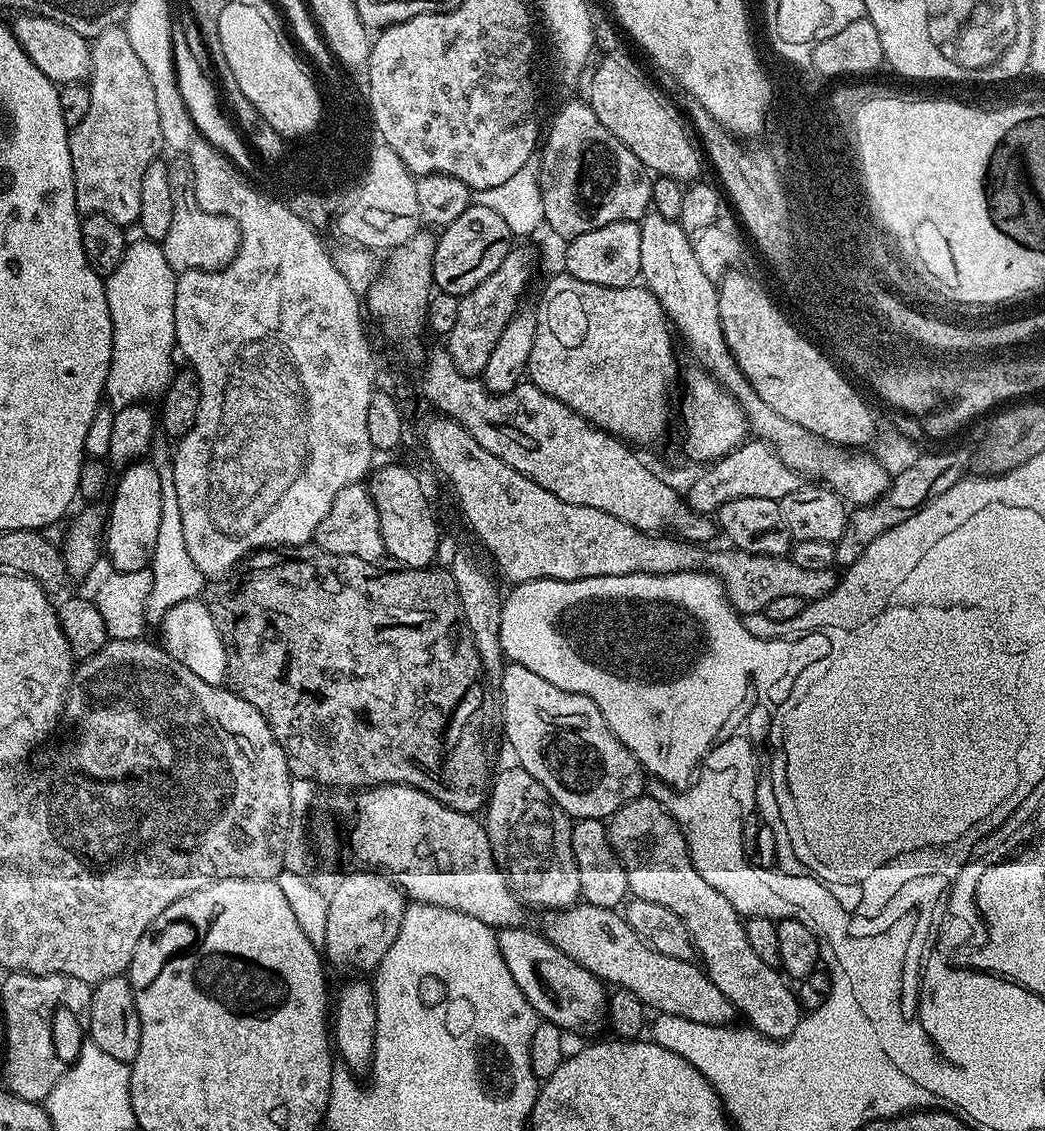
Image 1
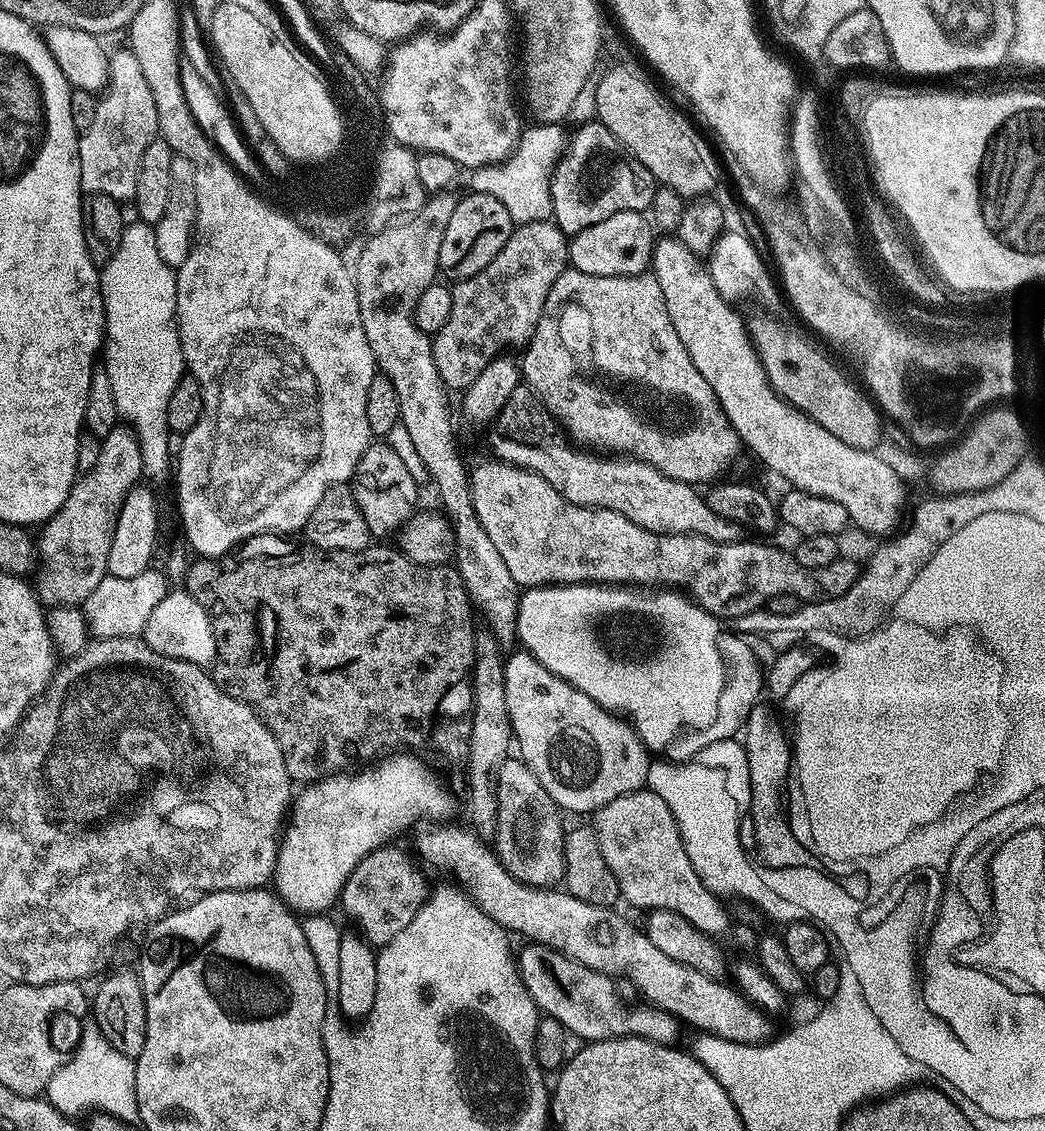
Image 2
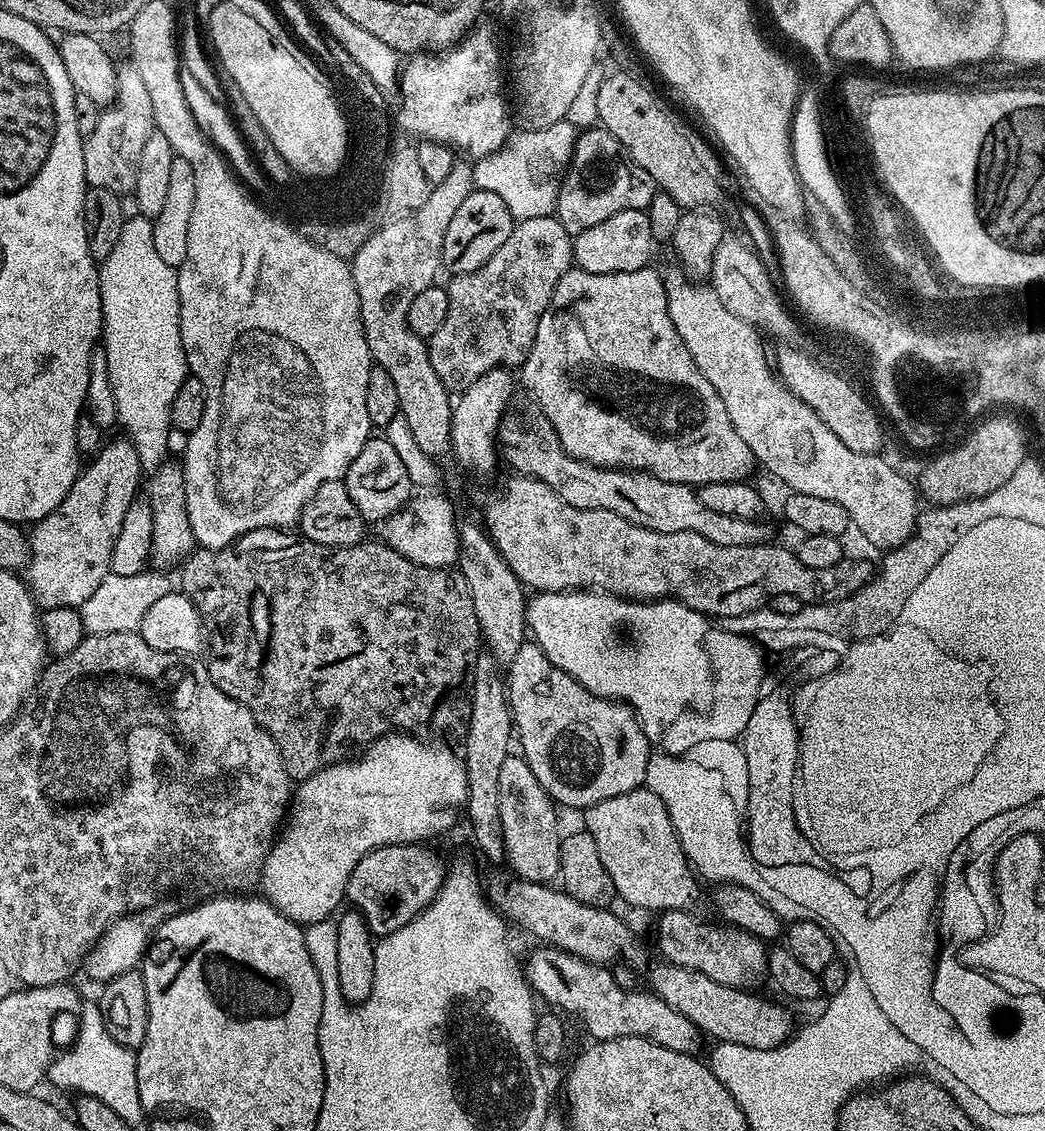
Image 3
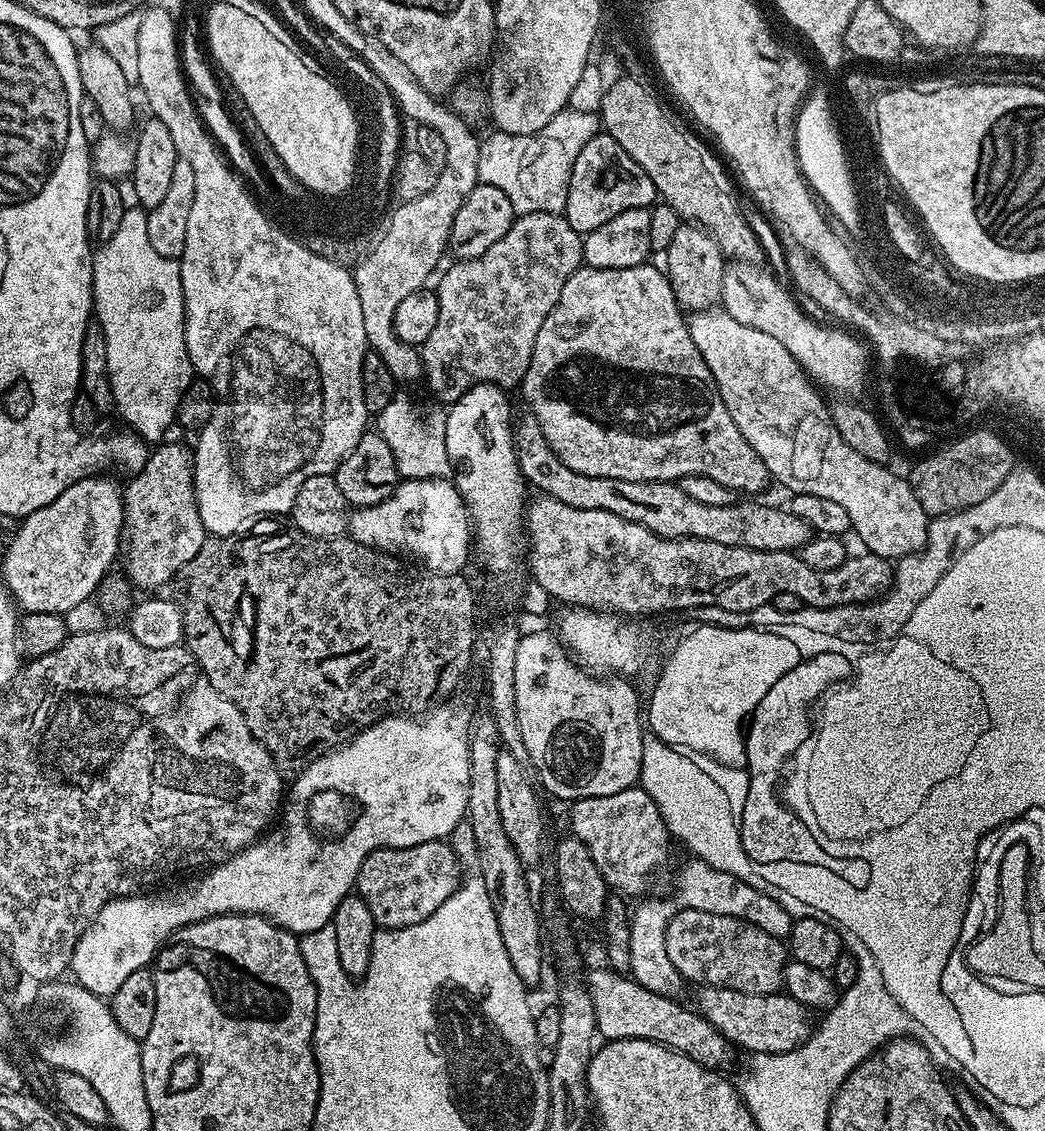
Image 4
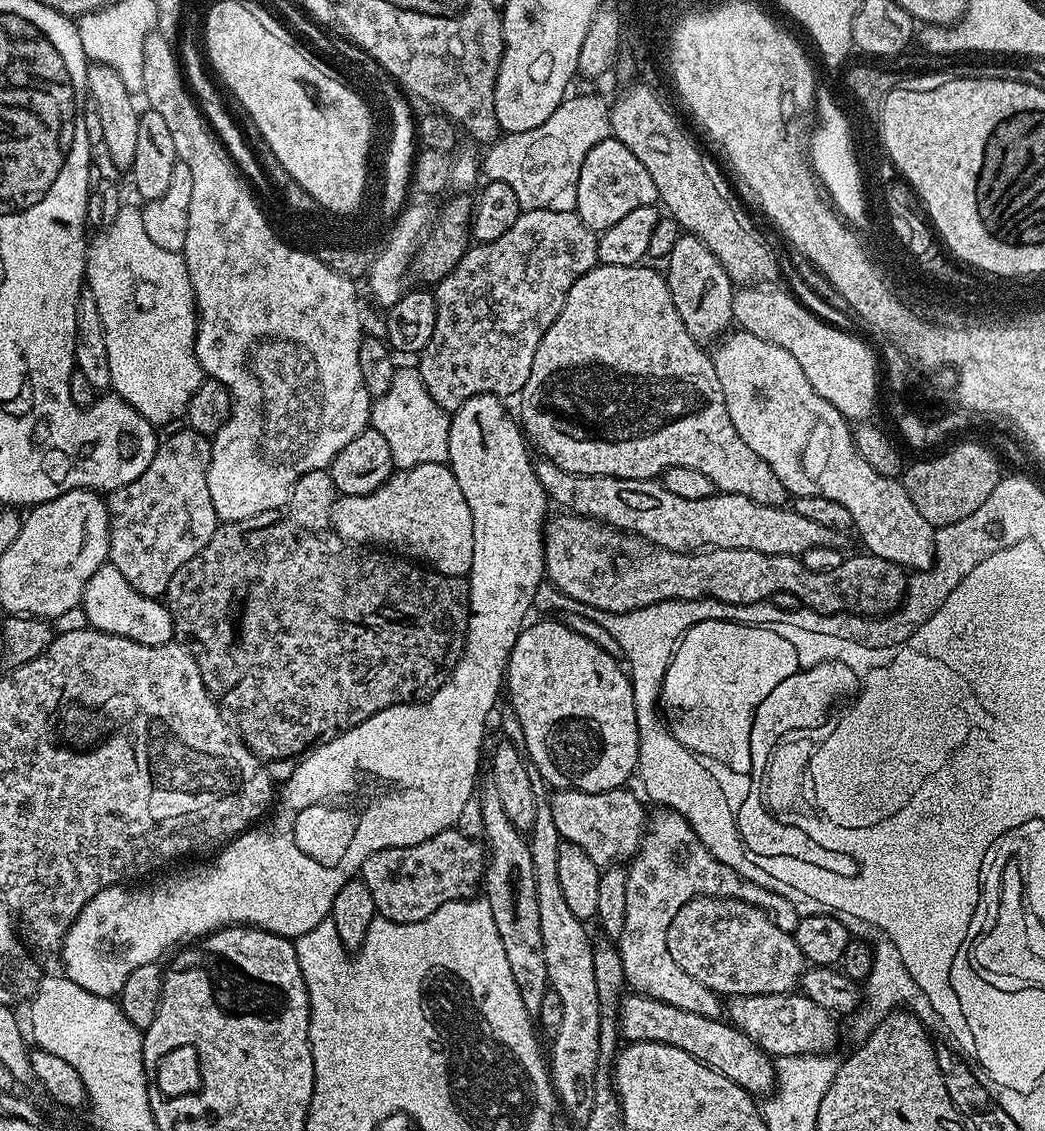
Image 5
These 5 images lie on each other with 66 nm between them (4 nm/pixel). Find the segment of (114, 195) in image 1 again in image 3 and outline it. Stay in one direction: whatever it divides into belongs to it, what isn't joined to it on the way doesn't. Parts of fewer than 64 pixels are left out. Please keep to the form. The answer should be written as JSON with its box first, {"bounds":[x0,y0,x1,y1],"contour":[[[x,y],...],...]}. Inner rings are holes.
{"bounds":[82,62,155,194],"contour":[[[131,62],[121,63],[116,70],[116,101],[101,111],[98,126],[94,126],[94,134],[84,137],[82,162],[84,163],[85,185],[88,188],[101,188],[117,194],[131,193],[136,187],[136,171],[138,158],[142,154],[142,146],[146,143],[146,138],[150,138],[155,126],[154,106],[150,106],[150,93],[147,92],[146,85],[142,83],[138,70]]]}

